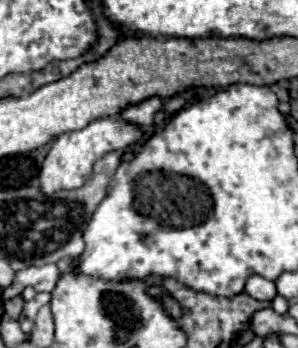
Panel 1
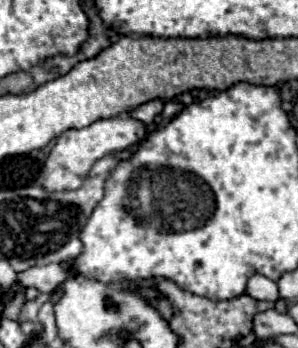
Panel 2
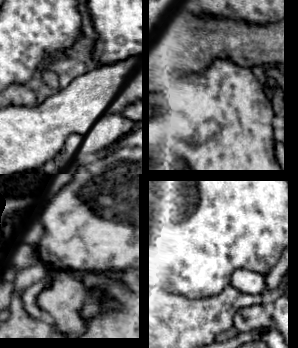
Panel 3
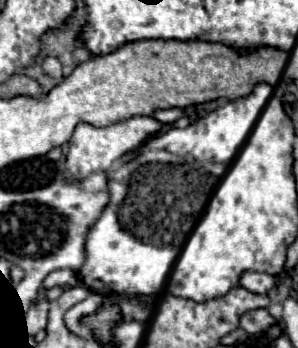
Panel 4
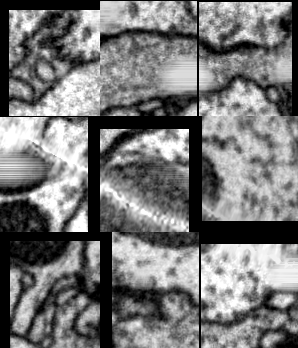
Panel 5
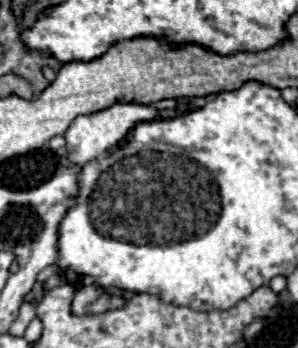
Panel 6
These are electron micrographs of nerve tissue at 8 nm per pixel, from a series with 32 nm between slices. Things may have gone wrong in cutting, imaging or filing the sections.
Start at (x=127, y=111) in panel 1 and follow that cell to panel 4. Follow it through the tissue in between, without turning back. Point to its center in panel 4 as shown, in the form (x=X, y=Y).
(x=167, y=117)

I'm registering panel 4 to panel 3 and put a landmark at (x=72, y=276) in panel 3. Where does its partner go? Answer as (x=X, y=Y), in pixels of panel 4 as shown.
(x=113, y=298)

